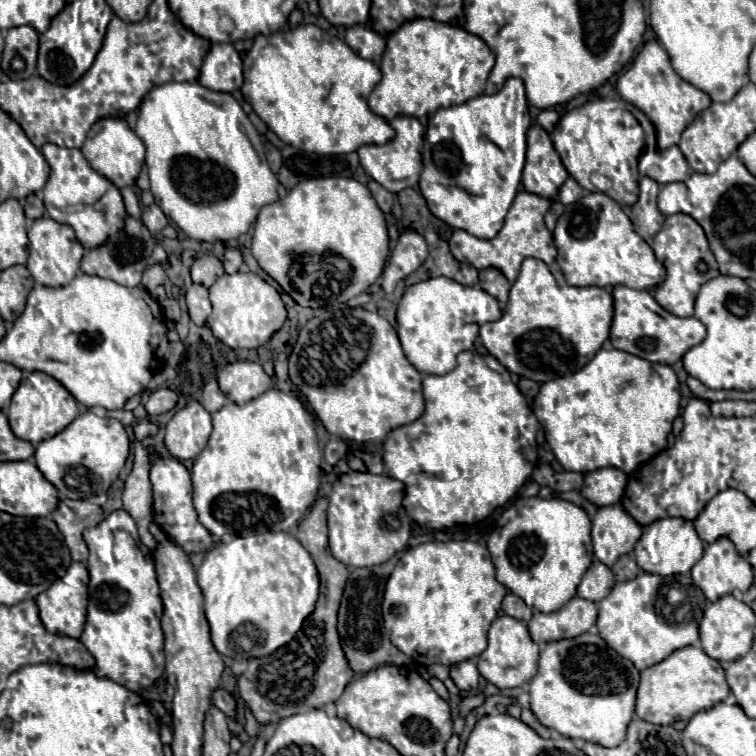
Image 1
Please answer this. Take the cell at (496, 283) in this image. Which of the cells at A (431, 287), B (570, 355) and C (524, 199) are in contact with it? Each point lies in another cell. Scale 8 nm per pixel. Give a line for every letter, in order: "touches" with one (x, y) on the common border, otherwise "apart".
A: touches (491, 295)
B: touches (508, 294)
C: touches (499, 271)

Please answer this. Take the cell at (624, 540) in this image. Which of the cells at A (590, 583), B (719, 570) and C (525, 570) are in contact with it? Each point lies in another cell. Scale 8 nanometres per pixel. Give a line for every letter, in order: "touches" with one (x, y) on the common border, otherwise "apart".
A: touches (602, 562)
B: apart
C: touches (590, 539)

